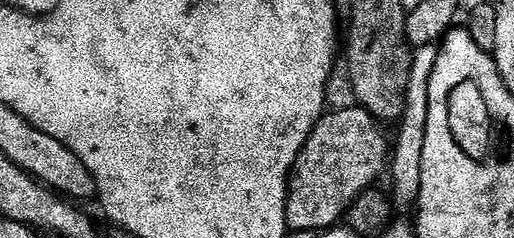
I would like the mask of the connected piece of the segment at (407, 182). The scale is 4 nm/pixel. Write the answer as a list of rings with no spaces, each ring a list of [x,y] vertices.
[[[421,46],[412,55],[412,68],[408,81],[408,95],[404,105],[404,117],[398,124],[400,131],[390,150],[390,174],[392,170],[392,190],[390,197],[395,209],[411,211],[417,205],[422,184],[422,148],[426,144],[426,120],[428,119],[428,89],[430,76],[436,63],[436,46]]]

